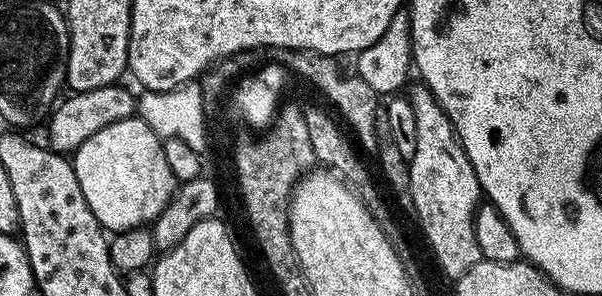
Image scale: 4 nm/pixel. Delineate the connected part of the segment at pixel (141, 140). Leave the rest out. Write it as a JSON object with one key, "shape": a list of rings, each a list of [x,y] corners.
{"shape":[[[119,118],[98,130],[75,150],[71,162],[94,218],[112,234],[151,225],[171,202],[178,187],[178,181],[170,174],[170,166],[166,163],[161,137],[139,118]]]}

